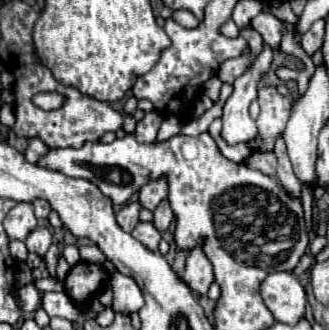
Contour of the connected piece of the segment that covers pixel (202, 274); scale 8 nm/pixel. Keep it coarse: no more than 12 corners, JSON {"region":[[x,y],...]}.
{"region":[[200,251],[186,257],[182,281],[202,297],[214,283],[212,265]]}

